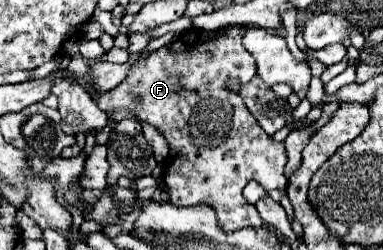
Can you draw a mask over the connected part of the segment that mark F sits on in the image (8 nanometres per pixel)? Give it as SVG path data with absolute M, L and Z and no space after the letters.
M231 26L215 32L189 28L165 48L149 52L147 58L141 56L141 60L131 66L125 80L113 90L101 94L97 100L97 106L103 112L113 114L117 108L127 108L139 120L149 122L165 136L171 148L169 158L163 162L165 184L171 192L169 202L175 206L195 206L201 202L213 206L219 218L219 226L227 232L263 226L257 208L247 204L247 200L243 198L243 188L249 180L257 180L261 186L287 184L287 178L283 176L283 168L287 164L285 144L273 142L271 136L267 136L257 124L249 108L243 104L243 98L227 88L229 78L238 79L241 84L245 84L257 74L255 58L243 48L243 32L247 32L245 26Z

